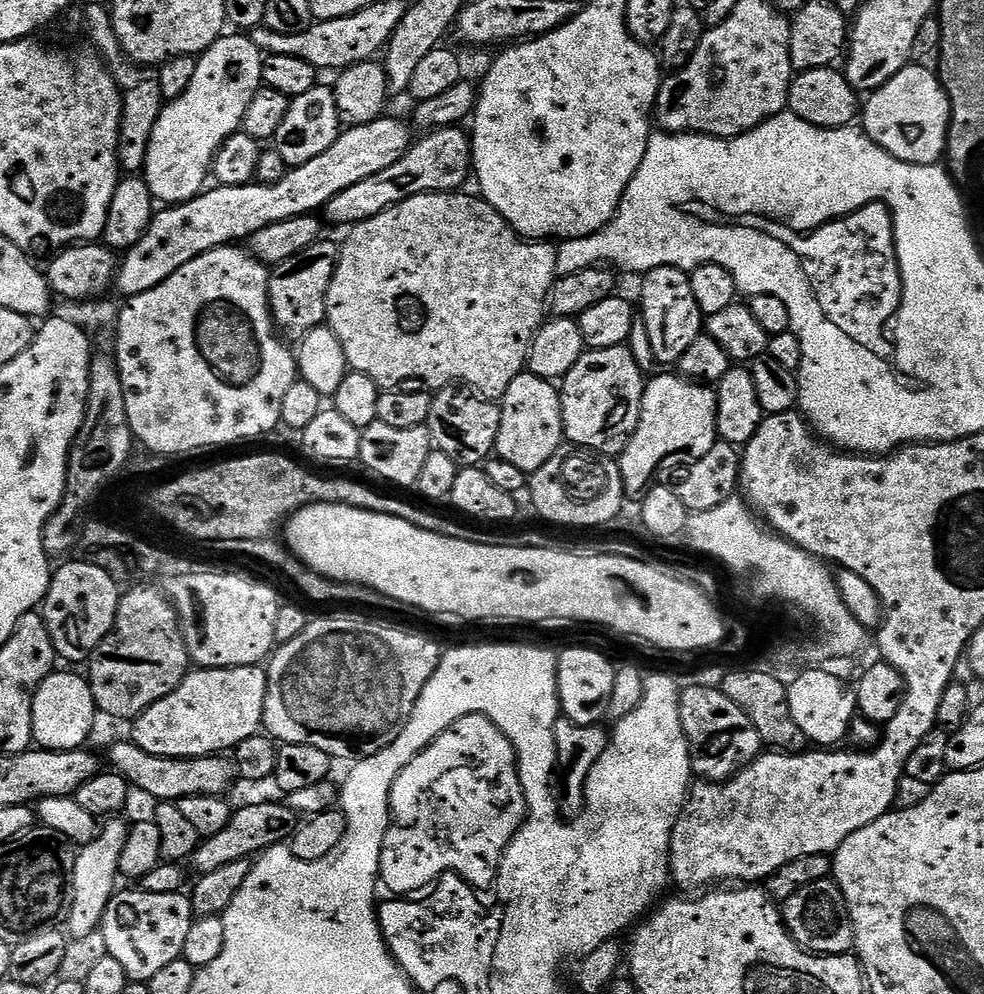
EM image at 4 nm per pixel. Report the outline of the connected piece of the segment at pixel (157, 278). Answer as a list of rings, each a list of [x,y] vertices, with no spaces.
[[[388,119],[345,127],[326,154],[318,154],[318,158],[311,162],[291,169],[273,184],[253,182],[242,186],[212,186],[193,200],[161,207],[153,215],[146,234],[123,253],[114,281],[115,291],[127,298],[154,290],[154,286],[166,282],[174,270],[186,266],[186,262],[206,254],[211,248],[247,241],[258,230],[274,222],[319,213],[330,198],[346,190],[346,186],[370,178],[370,174],[382,174],[386,166],[394,166],[398,158],[405,156],[414,143],[413,129],[407,123]]]

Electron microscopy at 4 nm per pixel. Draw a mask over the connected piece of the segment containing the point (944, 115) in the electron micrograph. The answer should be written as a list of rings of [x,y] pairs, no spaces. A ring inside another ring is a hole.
[[[909,66],[894,74],[862,104],[862,131],[882,150],[911,164],[941,163],[948,143],[948,122],[952,115],[948,96],[939,75],[928,68]]]

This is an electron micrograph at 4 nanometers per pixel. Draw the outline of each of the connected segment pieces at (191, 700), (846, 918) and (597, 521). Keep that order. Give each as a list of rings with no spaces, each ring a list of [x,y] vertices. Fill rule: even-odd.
[[[255,664],[237,668],[197,667],[166,698],[154,702],[154,706],[131,721],[130,739],[146,754],[175,760],[227,753],[261,731],[267,689],[267,671]]]
[[[835,879],[819,880],[810,886],[802,886],[798,894],[783,901],[782,915],[788,933],[806,952],[815,952],[821,956],[842,956],[851,953],[856,947],[850,910]]]
[[[561,446],[537,472],[531,473],[526,492],[532,495],[532,504],[542,519],[552,524],[565,524],[568,528],[600,528],[610,523],[626,503],[619,463],[601,452],[575,446]]]

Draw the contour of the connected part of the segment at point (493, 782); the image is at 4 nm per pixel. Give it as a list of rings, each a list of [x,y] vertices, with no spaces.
[[[486,716],[462,718],[418,753],[394,782],[392,818],[384,839],[385,880],[396,891],[408,891],[428,883],[441,869],[456,868],[476,884],[488,884],[497,856],[516,839],[516,831],[524,825],[527,814],[516,747]]]

